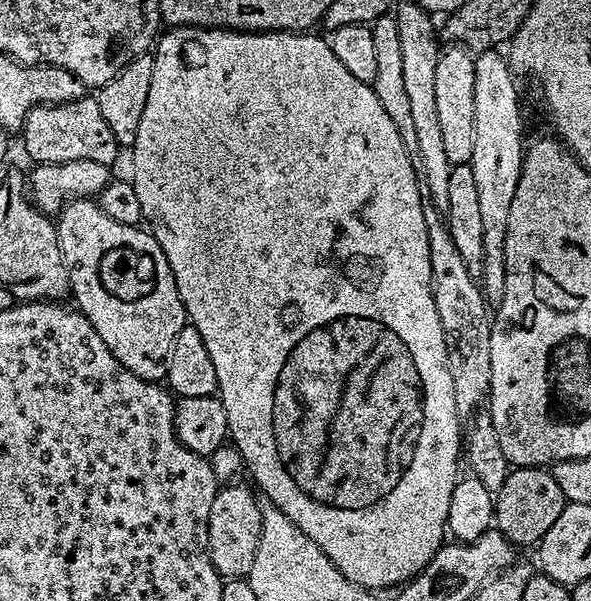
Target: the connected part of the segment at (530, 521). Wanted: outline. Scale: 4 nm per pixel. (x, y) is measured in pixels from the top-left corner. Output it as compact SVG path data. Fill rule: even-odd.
M519 467L511 470L503 487L492 499L493 526L510 543L519 548L533 548L552 529L556 517L566 508L568 500L560 493L560 485L556 485L556 477L542 467Z

